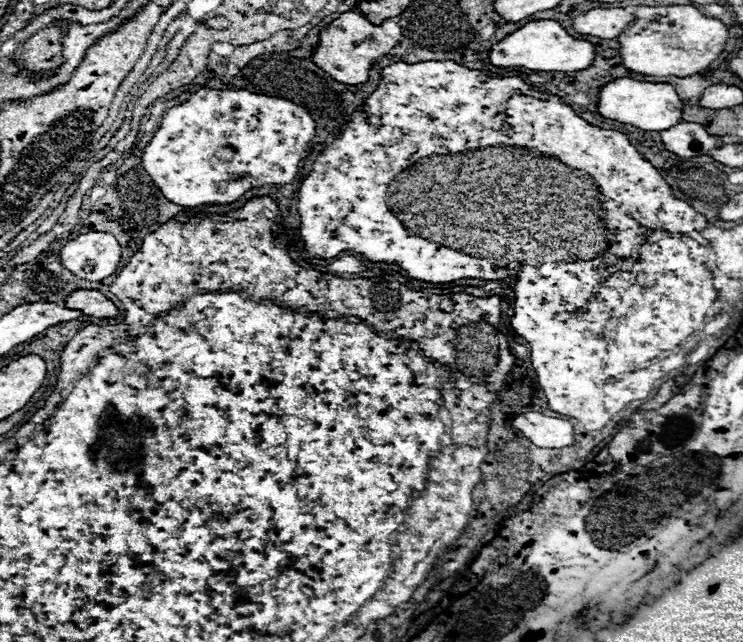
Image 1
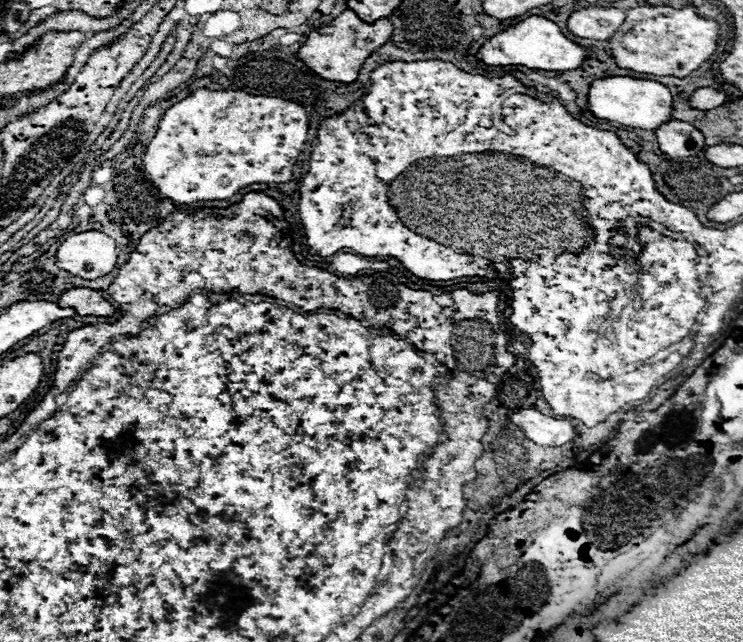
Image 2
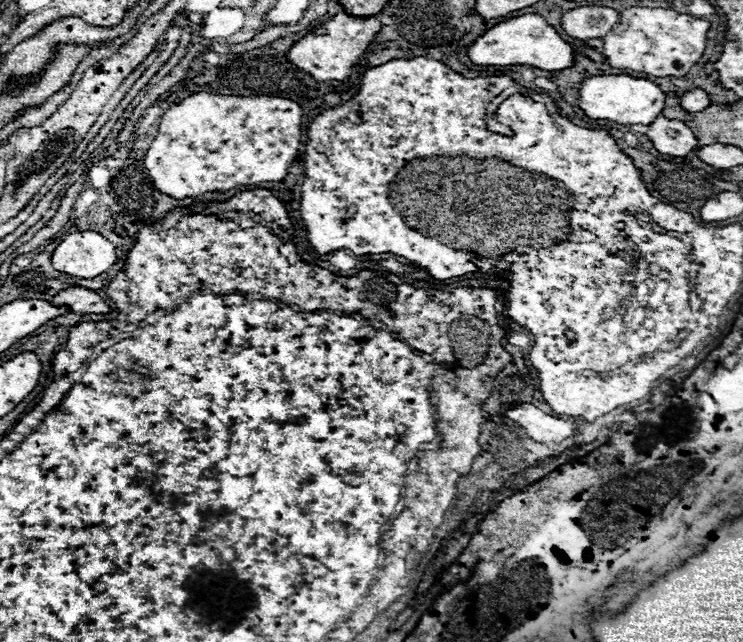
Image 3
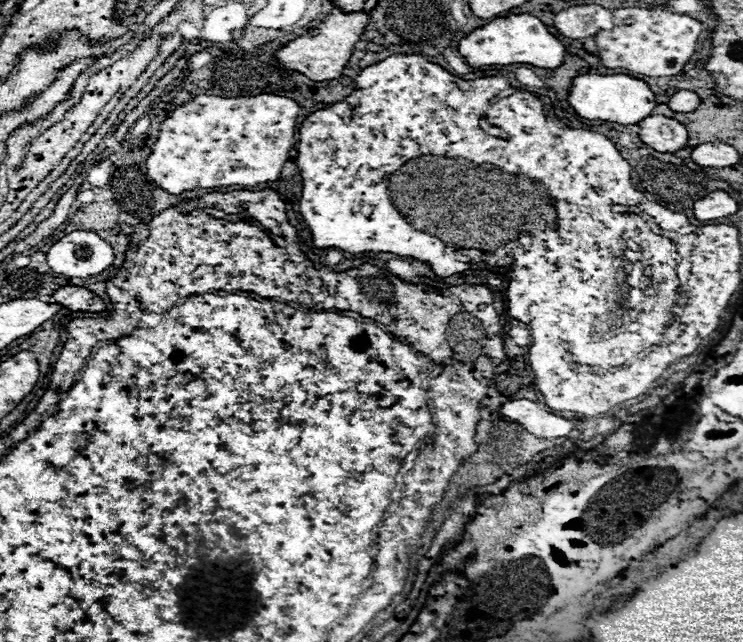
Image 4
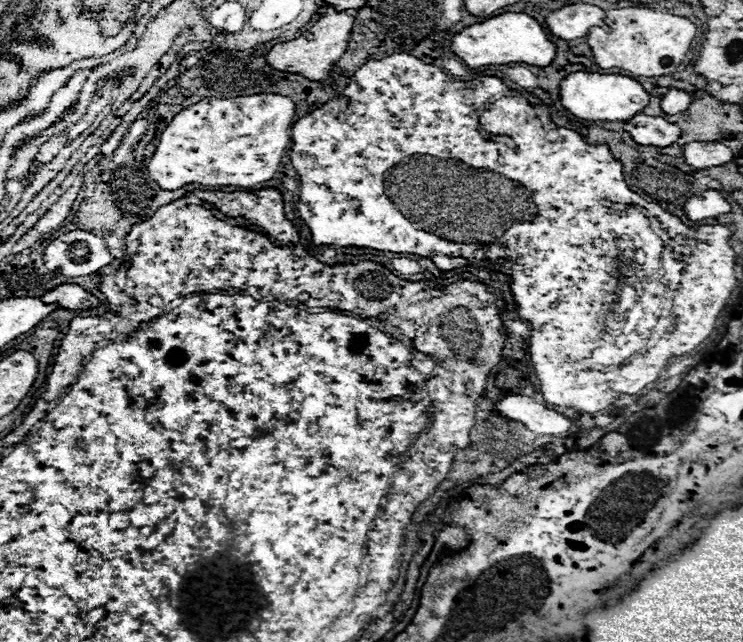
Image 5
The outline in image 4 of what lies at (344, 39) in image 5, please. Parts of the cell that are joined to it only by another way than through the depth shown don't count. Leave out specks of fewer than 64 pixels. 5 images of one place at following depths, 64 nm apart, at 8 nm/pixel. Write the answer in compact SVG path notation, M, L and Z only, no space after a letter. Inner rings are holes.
M334 8L324 22L320 22L312 32L284 44L276 54L276 62L282 66L282 68L288 68L288 70L296 70L304 76L308 76L310 80L314 82L322 82L322 80L332 80L332 78L340 78L342 76L342 70L344 70L344 64L348 62L350 54L352 54L352 48L354 44L358 42L360 34L362 34L362 28L366 26L370 18L362 12L342 12L338 8Z

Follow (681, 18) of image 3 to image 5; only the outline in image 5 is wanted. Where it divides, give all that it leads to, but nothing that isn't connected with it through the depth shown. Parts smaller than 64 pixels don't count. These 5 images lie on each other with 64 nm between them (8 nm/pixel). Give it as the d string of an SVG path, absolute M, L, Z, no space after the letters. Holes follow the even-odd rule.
M612 8L608 10L604 24L608 30L602 26L590 28L586 36L586 44L592 50L592 58L600 68L622 68L628 70L632 76L666 76L672 74L684 60L686 52L690 50L690 42L696 36L696 26L688 18L680 16L670 16L658 10L650 8Z

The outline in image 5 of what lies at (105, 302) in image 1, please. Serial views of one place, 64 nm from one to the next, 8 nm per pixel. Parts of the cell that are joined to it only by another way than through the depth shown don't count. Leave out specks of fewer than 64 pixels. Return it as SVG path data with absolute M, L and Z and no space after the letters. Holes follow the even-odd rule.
M60 284L48 290L44 296L40 296L40 300L54 302L66 310L90 310L90 308L100 306L100 300L96 296L88 294L84 288L76 284Z

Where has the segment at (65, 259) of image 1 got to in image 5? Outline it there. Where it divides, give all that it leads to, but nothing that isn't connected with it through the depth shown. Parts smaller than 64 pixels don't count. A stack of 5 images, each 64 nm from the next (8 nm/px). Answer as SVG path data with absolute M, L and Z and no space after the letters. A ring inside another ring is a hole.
M86 230L60 234L44 250L44 266L68 278L94 274L110 262L112 256L104 240Z

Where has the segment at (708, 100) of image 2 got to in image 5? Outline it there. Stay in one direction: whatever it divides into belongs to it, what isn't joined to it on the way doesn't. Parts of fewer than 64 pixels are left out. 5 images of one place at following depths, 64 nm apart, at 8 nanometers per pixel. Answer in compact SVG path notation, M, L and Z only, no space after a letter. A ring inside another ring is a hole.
M668 90L660 100L662 112L670 114L670 116L672 116L672 112L684 112L684 108L688 108L690 104L692 104L692 96L682 90Z

